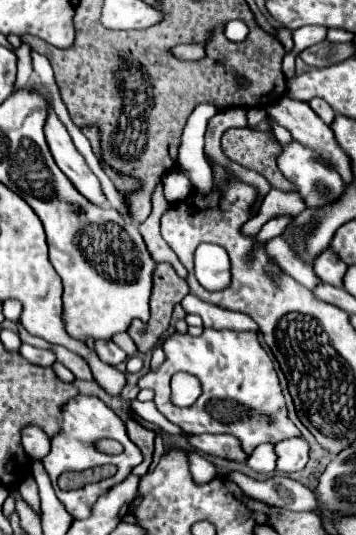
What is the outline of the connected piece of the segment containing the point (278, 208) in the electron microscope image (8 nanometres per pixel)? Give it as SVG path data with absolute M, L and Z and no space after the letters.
M271 188L269 194L263 198L263 204L253 220L249 220L243 230L245 235L255 236L262 226L277 216L296 216L306 208L303 198L297 192L283 192Z

